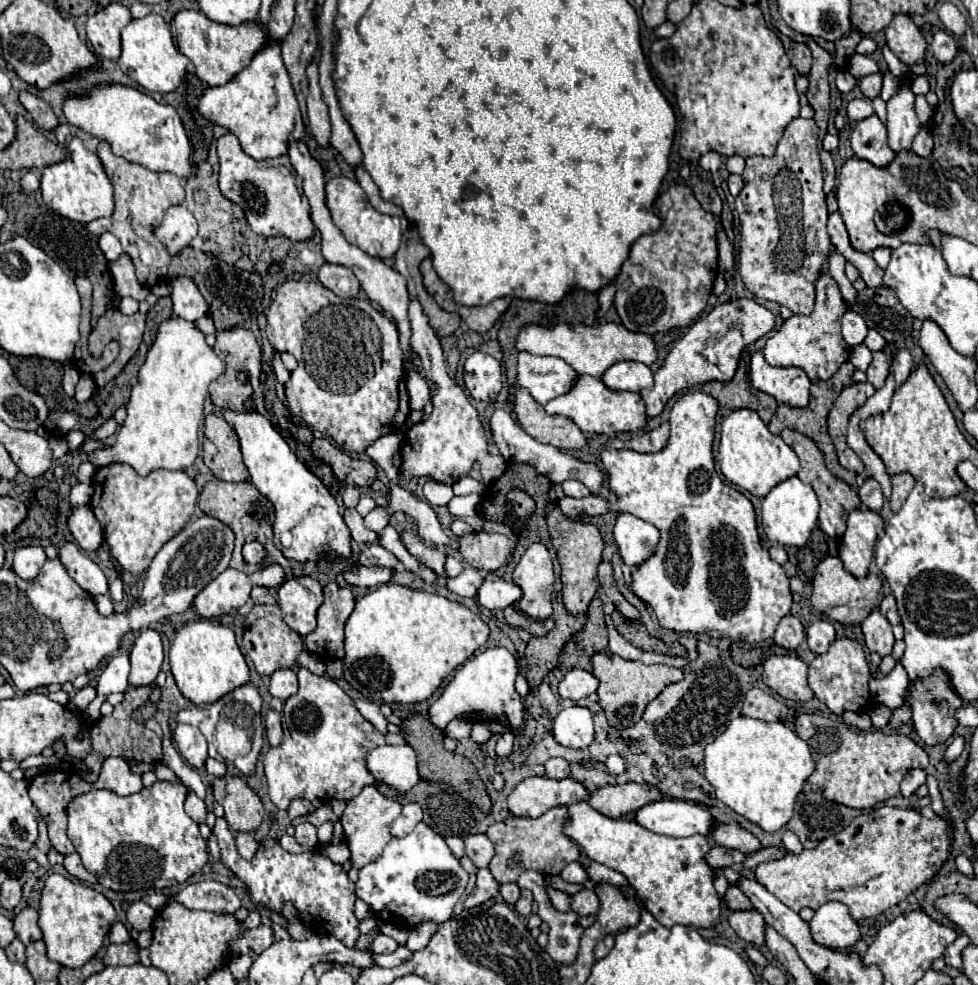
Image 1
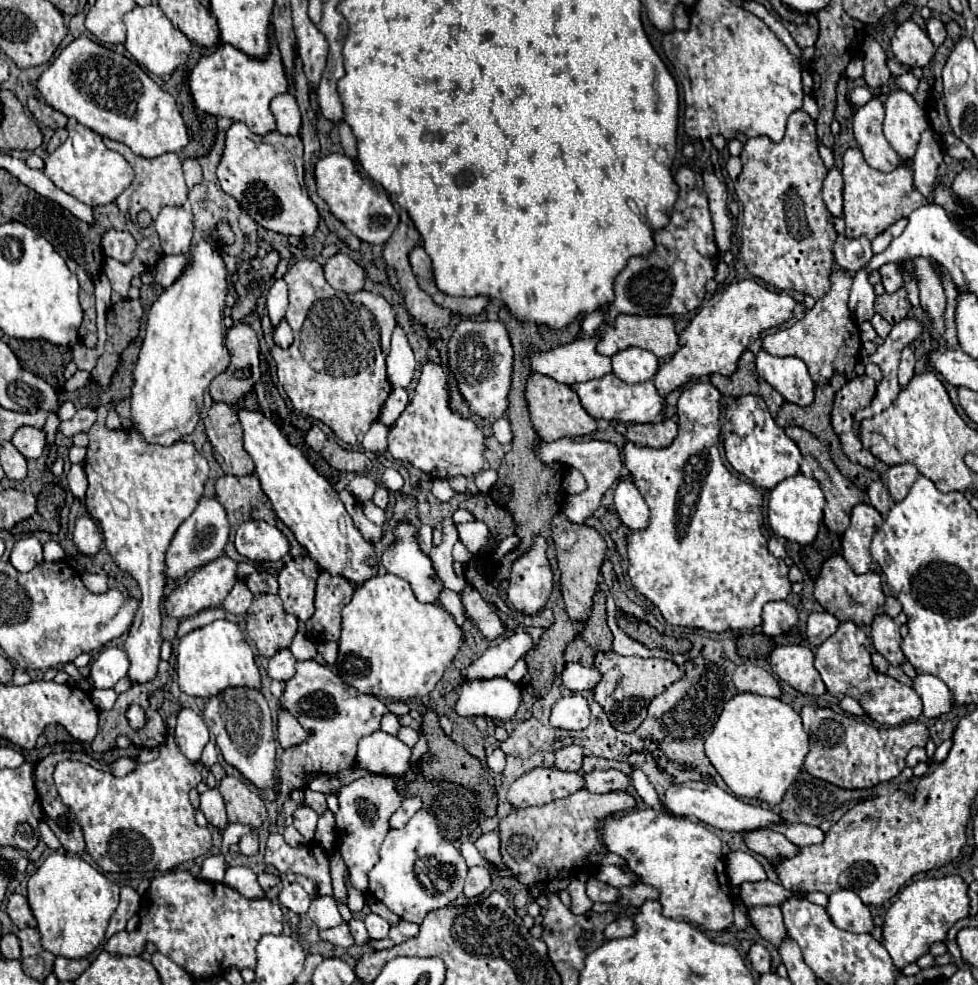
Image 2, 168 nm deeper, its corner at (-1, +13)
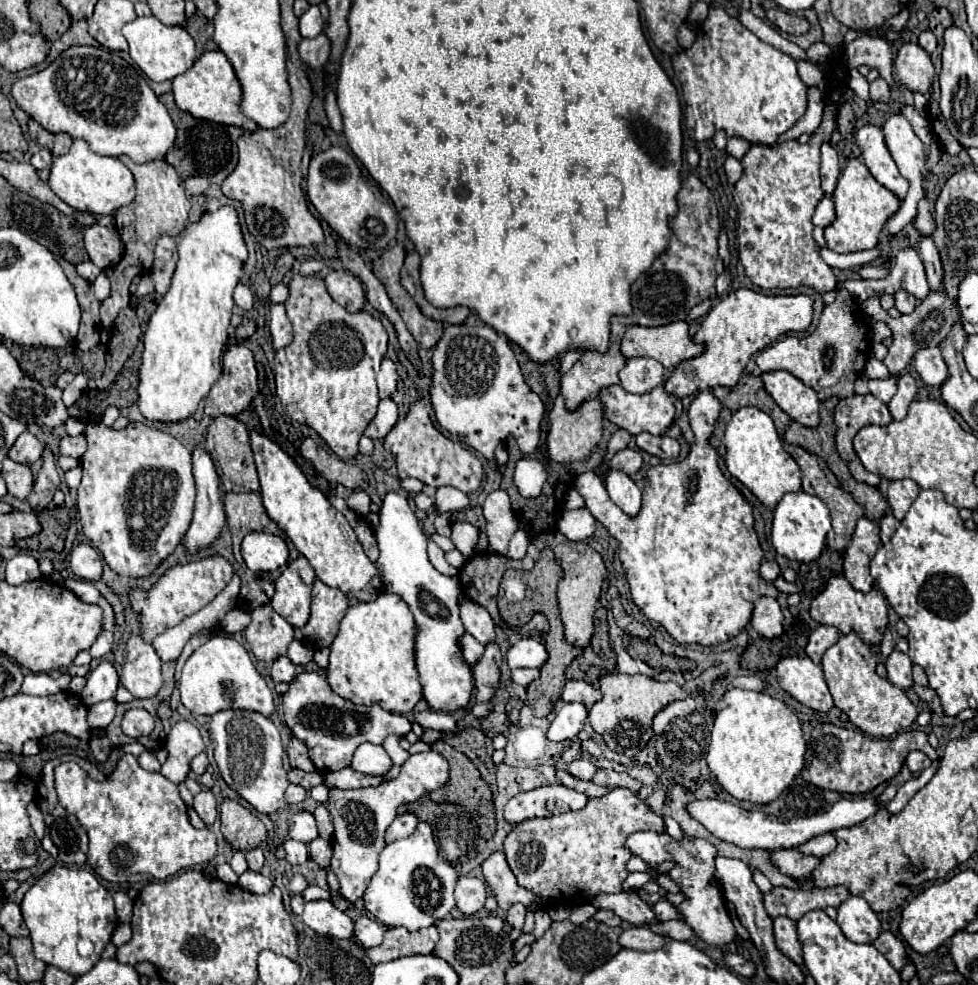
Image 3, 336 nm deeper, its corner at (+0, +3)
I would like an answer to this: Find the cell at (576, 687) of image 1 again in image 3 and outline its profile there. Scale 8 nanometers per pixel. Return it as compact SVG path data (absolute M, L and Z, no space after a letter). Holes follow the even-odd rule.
M567 681L561 697L567 703L577 701L577 703L583 703L585 707L591 707L595 701L601 699L601 693L587 681Z

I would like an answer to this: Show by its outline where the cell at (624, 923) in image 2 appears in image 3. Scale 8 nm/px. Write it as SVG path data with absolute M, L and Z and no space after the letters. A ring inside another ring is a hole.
M629 927L629 929L623 929L623 933L619 935L619 945L627 949L653 951L663 945L663 937L655 935L653 931L645 927Z

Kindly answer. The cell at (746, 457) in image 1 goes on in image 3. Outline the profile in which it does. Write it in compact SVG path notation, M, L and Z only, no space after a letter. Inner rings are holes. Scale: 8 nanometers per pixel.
M741 407L735 411L727 423L723 443L727 447L725 465L729 473L739 479L765 507L773 509L785 493L801 491L801 469L795 459L783 449L783 441L773 427L773 419L761 409Z

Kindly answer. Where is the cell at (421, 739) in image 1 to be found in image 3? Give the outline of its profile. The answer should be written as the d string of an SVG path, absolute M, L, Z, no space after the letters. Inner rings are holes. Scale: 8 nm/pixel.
M435 741L435 743L431 743L431 749L433 749L435 753L439 753L439 755L443 755L443 757L449 761L449 775L451 775L451 779L449 779L443 787L439 787L439 789L435 789L435 791L429 793L431 801L435 801L435 803L449 801L449 803L459 803L459 805L463 805L463 807L471 813L471 817L477 821L477 825L479 825L479 835L481 835L483 839L491 839L493 833L495 833L495 807L493 807L493 799L491 799L491 789L489 789L489 785L481 779L477 767L475 767L463 753L455 751L455 749L453 749L451 745L447 745L445 741Z

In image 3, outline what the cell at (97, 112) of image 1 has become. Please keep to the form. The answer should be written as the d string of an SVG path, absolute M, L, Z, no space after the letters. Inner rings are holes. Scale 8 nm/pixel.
M69 47L43 71L15 81L11 93L21 109L25 109L47 131L63 131L69 133L73 139L85 139L91 151L99 155L127 155L135 163L147 163L153 159L165 159L175 145L175 123L171 121L167 107L147 85L143 71L137 71L125 59L103 47Z

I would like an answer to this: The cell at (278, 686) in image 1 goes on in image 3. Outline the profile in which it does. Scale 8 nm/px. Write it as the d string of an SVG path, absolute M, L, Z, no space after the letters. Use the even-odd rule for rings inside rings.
M279 657L273 661L271 677L275 683L291 683L295 679L295 665L289 657Z

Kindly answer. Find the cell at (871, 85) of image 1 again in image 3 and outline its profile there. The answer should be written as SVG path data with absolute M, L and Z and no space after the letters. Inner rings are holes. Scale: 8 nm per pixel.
M875 79L873 83L871 83L871 101L881 101L881 103L887 103L889 101L889 93L891 93L891 89L889 89L889 85L885 83L885 79Z

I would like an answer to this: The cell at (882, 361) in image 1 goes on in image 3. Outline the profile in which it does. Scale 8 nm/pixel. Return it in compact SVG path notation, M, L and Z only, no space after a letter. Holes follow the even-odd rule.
M889 377L889 379L869 379L869 391L877 399L881 399L883 403L889 403L889 399L897 391L897 379L895 377Z

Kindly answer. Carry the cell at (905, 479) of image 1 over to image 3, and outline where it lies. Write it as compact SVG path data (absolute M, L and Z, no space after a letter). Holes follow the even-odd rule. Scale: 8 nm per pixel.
M901 479L901 481L891 481L889 491L887 491L887 501L891 507L891 513L895 519L903 519L911 503L915 501L919 493L919 485L913 479Z

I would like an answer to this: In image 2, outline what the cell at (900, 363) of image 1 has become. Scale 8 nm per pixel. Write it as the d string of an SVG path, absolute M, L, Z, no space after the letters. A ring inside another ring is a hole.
M906 347L904 351L902 351L902 359L900 359L900 371L898 371L898 381L900 381L900 387L904 389L908 383L910 383L910 379L914 377L914 353L910 351L910 347Z

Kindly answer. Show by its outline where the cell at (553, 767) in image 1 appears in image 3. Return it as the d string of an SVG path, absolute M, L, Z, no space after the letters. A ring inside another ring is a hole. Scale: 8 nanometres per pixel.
M577 759L577 761L573 761L573 763L567 765L567 771L569 771L573 777L583 779L583 781L591 781L595 769L597 769L597 767L595 767L589 759Z

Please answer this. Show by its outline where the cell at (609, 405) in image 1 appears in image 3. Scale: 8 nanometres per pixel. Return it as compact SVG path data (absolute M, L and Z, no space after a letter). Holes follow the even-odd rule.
M611 385L599 391L599 403L603 407L603 417L613 425L629 431L631 435L639 435L643 431L651 435L661 435L673 423L677 415L677 405L681 405L681 401L665 393L663 387L655 387L653 391L643 395L633 395L633 393L627 393L621 385Z

